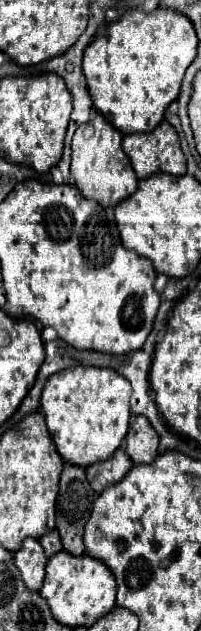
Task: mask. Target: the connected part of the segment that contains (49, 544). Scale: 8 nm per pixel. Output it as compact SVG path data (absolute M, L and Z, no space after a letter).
M56 530L48 532L46 536L42 536L40 544L42 544L42 548L44 548L44 552L46 552L48 558L52 558L54 554L58 554L62 550L62 542L60 542L60 536L58 536Z

